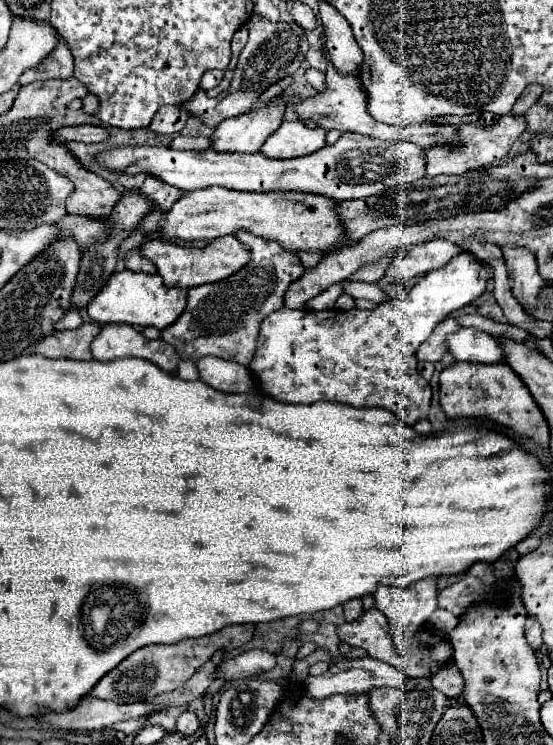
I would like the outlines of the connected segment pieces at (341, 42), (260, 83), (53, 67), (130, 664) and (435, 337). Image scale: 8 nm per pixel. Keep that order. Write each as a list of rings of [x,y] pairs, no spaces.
[[[319,3],[319,11],[321,25],[325,29],[325,49],[329,51],[329,61],[343,75],[357,75],[363,59],[349,23],[345,23],[345,19],[341,19],[331,5]]]
[[[253,13],[245,27],[249,31],[249,41],[239,55],[231,87],[225,93],[217,95],[215,99],[205,97],[205,91],[199,89],[189,99],[189,103],[185,103],[185,109],[191,115],[199,117],[203,123],[207,123],[211,127],[215,127],[217,123],[221,123],[227,117],[235,117],[235,115],[251,111],[253,105],[257,103],[257,97],[259,97],[261,91],[265,91],[269,85],[281,81],[283,77],[293,75],[305,59],[307,37],[305,37],[305,31],[295,21],[291,21],[291,23],[283,23],[283,21],[271,23],[267,17]]]
[[[61,37],[57,39],[59,39],[57,47],[43,59],[43,63],[21,75],[19,79],[21,85],[29,85],[39,79],[67,79],[73,75],[73,55],[67,43]]]
[[[227,625],[217,633],[197,637],[197,639],[181,639],[181,643],[171,645],[147,645],[139,651],[131,653],[121,665],[117,665],[113,671],[109,671],[91,691],[91,695],[97,695],[99,699],[111,699],[117,703],[135,703],[135,701],[151,701],[159,693],[179,689],[197,669],[205,665],[207,659],[215,651],[233,651],[245,643],[251,641],[255,631],[255,625]]]
[[[453,317],[443,319],[443,323],[439,323],[433,329],[433,335],[429,335],[429,339],[425,343],[421,343],[421,347],[417,349],[417,359],[419,361],[433,361],[433,363],[441,361],[441,357],[447,353],[445,337],[457,329],[459,329],[459,325],[455,323]]]

